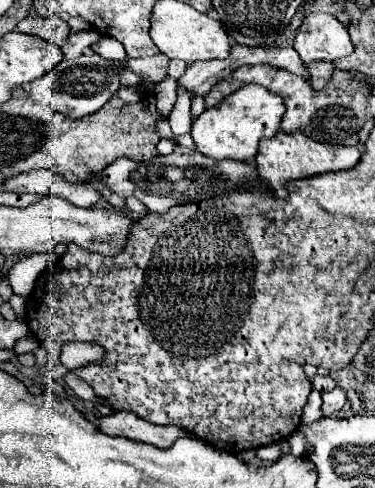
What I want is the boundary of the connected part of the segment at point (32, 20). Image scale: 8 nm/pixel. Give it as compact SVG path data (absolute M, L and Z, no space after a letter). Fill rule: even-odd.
M28 16L24 18L22 22L18 22L16 26L22 34L30 34L30 36L38 36L38 38L44 38L46 42L50 44L56 44L56 46L62 46L66 40L68 40L68 34L70 34L70 26L68 22L64 22L62 18L42 18L42 16Z

